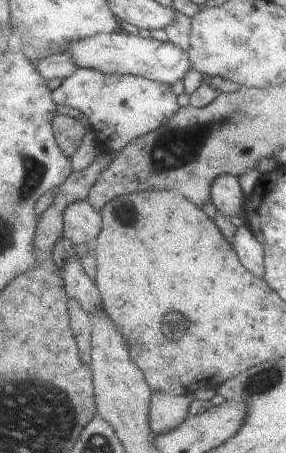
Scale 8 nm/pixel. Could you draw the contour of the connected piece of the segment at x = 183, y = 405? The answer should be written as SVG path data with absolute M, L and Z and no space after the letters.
M153 391L151 397L151 429L155 435L168 433L180 427L191 416L191 405L196 401L194 393L173 396Z

